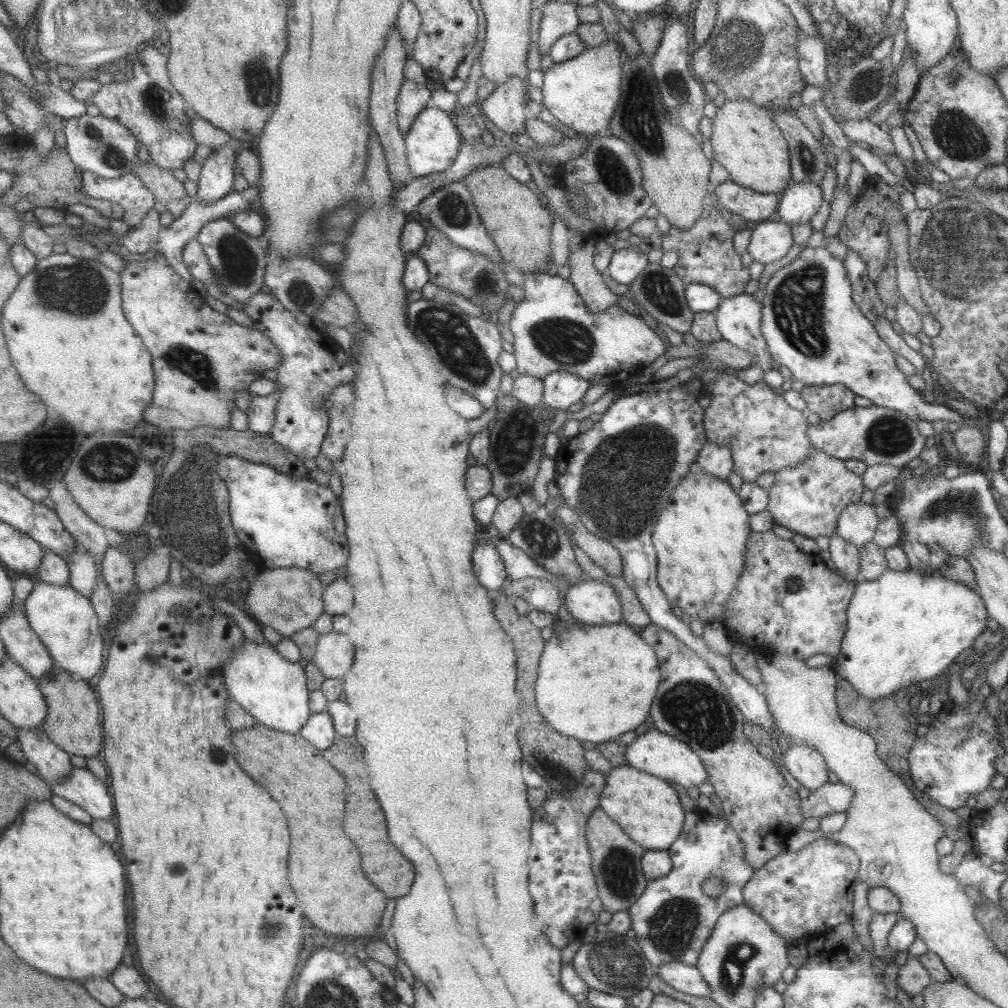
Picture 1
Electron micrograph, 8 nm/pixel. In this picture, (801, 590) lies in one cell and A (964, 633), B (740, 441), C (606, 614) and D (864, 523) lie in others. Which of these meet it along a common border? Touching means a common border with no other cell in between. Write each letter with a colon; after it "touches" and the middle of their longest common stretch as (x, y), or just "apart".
A: touches (845, 620)
B: apart
C: apart
D: apart

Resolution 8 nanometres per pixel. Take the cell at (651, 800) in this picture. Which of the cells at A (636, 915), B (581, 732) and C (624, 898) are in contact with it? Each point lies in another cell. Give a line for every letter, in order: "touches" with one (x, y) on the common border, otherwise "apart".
A: touches (679, 831)
B: apart
C: touches (621, 829)

